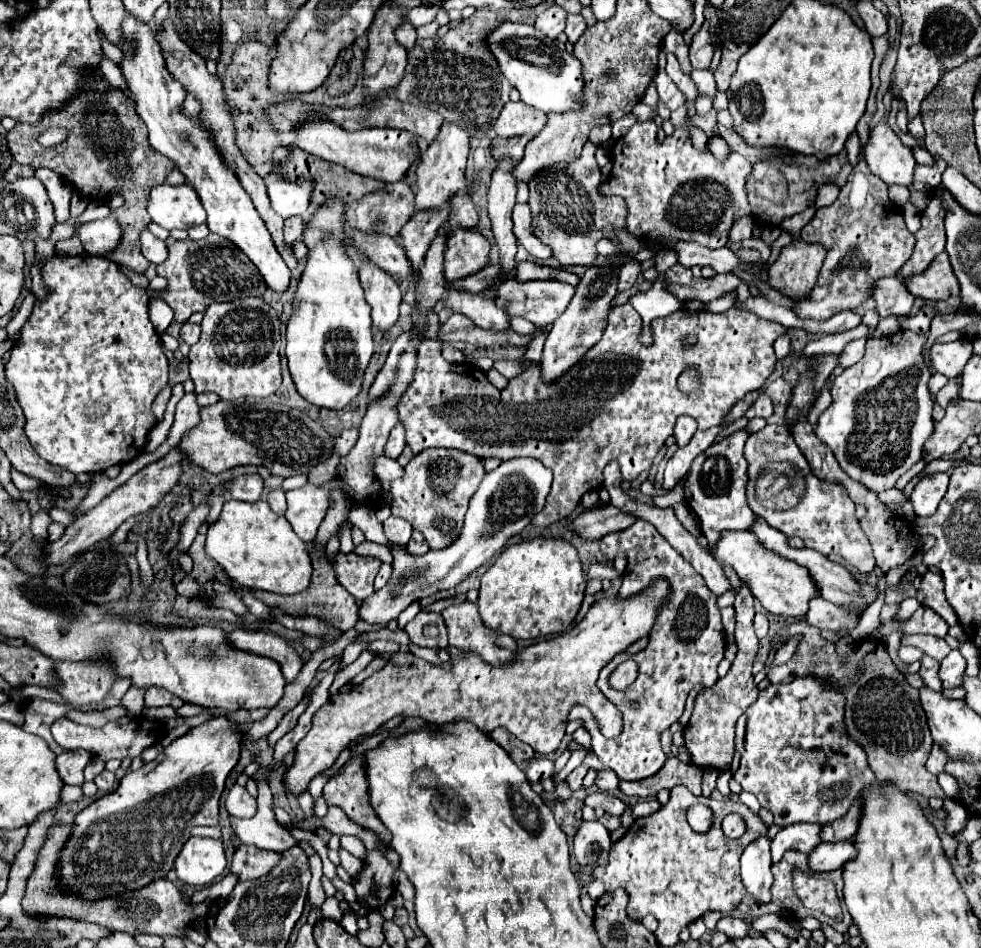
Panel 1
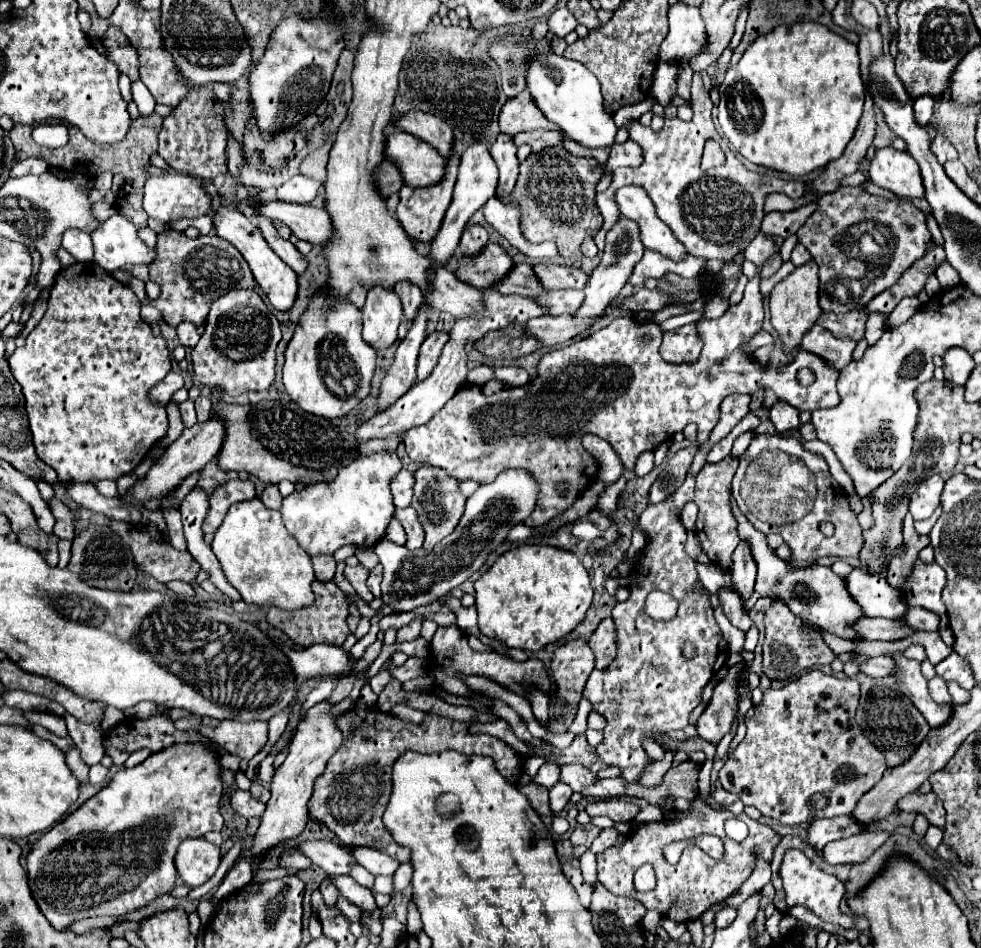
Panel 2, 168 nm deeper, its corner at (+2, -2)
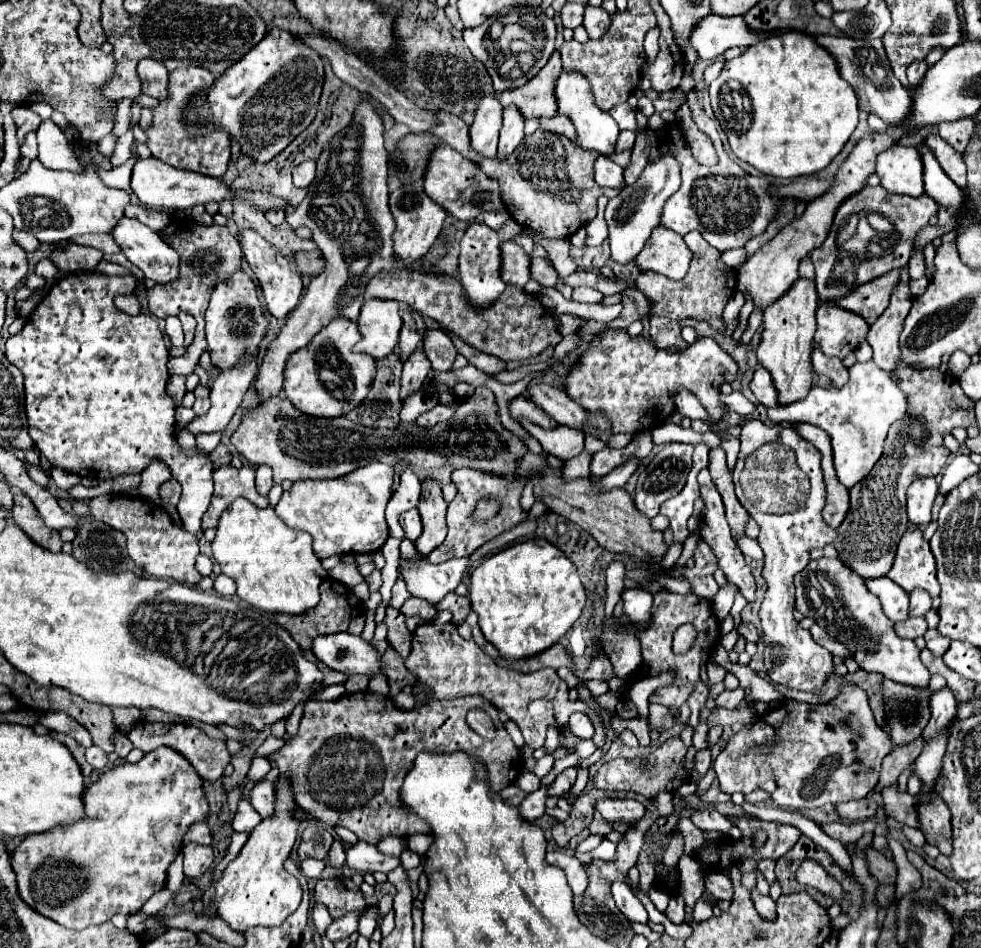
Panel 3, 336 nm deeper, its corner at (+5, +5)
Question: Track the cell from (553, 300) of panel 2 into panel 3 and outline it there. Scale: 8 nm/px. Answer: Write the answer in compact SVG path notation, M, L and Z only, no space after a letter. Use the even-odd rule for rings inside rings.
M576 287L572 291L572 299L574 301L580 301L580 303L600 303L602 301L602 293L596 291L596 289L590 289L590 287Z

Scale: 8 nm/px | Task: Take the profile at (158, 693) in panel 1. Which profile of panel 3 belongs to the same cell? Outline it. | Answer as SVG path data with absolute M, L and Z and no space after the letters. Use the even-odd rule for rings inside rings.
M138 721L132 731L128 733L128 739L132 741L134 747L142 749L144 753L160 747L160 745L166 745L166 747L172 747L176 749L178 753L182 753L192 765L194 769L200 773L202 779L210 779L210 781L216 781L218 777L224 775L224 767L230 763L230 753L224 745L224 741L216 741L216 739L210 739L204 731L196 729L196 727L190 727L190 725L176 725L176 723L150 723L150 721Z

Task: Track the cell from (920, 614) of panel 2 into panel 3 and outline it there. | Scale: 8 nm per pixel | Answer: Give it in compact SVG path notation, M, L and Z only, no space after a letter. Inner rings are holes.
M914 589L910 595L910 615L924 617L932 609L932 599L922 589Z

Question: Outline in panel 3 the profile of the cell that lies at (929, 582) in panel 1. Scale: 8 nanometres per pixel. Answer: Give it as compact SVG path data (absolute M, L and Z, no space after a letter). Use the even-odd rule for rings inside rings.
M922 529L904 533L898 543L894 565L888 577L898 583L906 593L924 589L930 597L940 595L940 583L936 577L936 563L928 541L922 537Z

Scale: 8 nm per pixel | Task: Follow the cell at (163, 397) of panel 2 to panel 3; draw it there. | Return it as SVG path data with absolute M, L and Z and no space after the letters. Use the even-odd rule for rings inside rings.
M192 219L176 221L172 227L162 229L160 235L172 249L178 251L178 255L182 257L182 267L180 267L178 279L170 281L166 285L156 285L146 291L148 307L160 319L164 319L168 315L178 315L180 311L186 311L196 319L198 324L192 344L186 348L183 355L170 357L170 361L168 361L170 375L188 375L196 367L200 355L208 349L204 331L204 313L208 309L208 299L218 283L226 281L236 269L242 267L242 249L240 249L240 243L236 241L236 237L226 227L220 227L220 225L206 227Z

